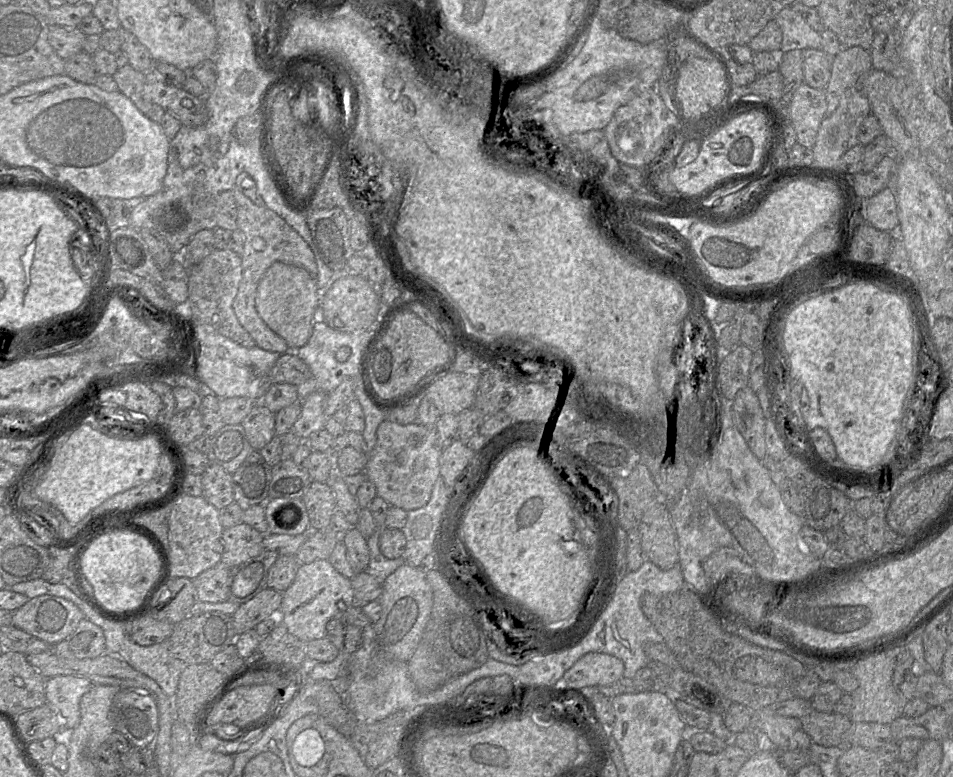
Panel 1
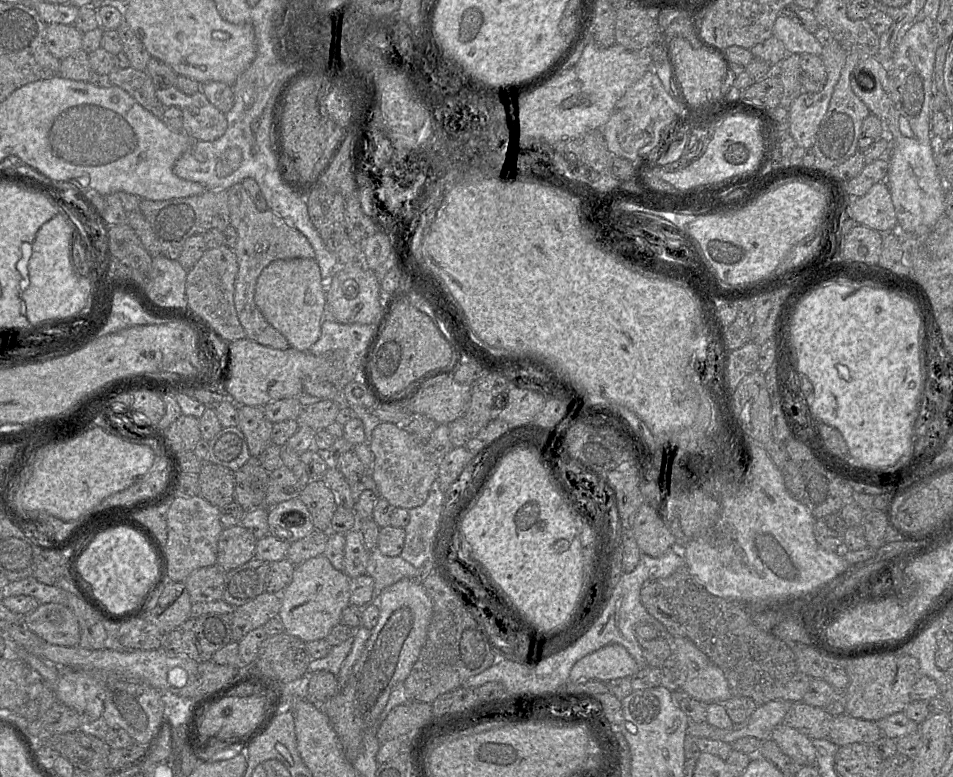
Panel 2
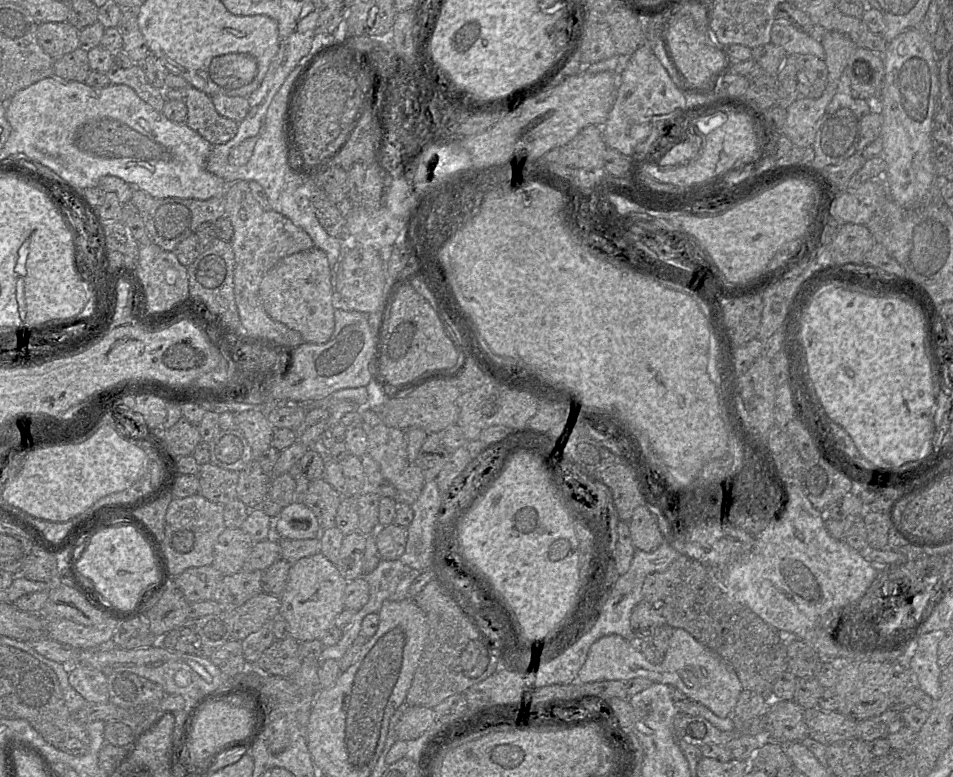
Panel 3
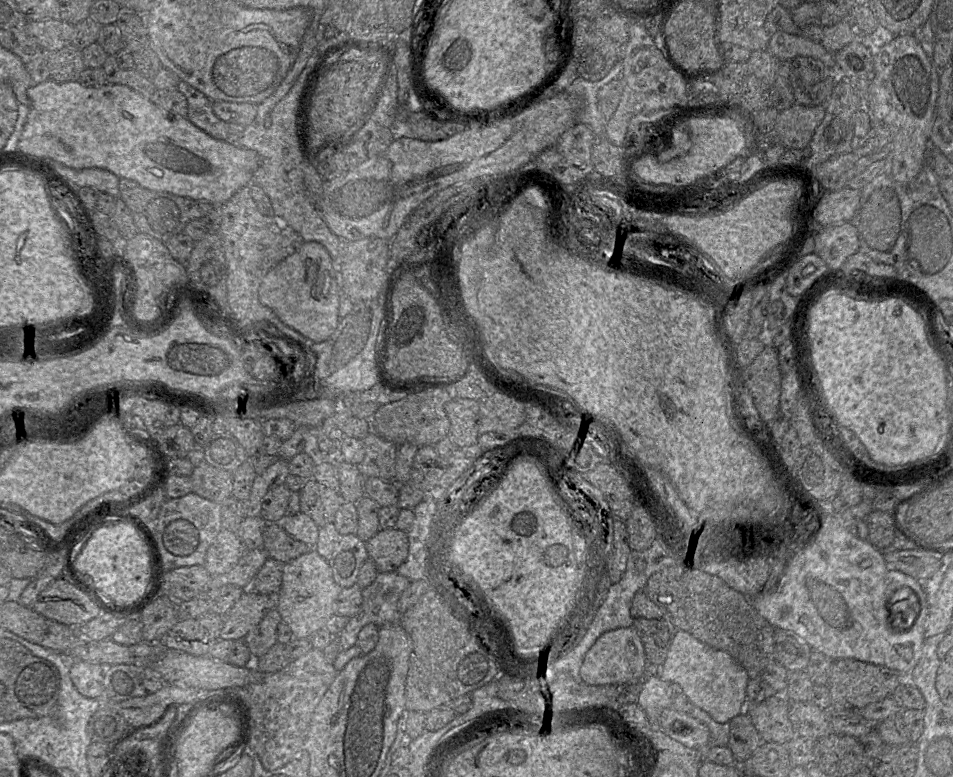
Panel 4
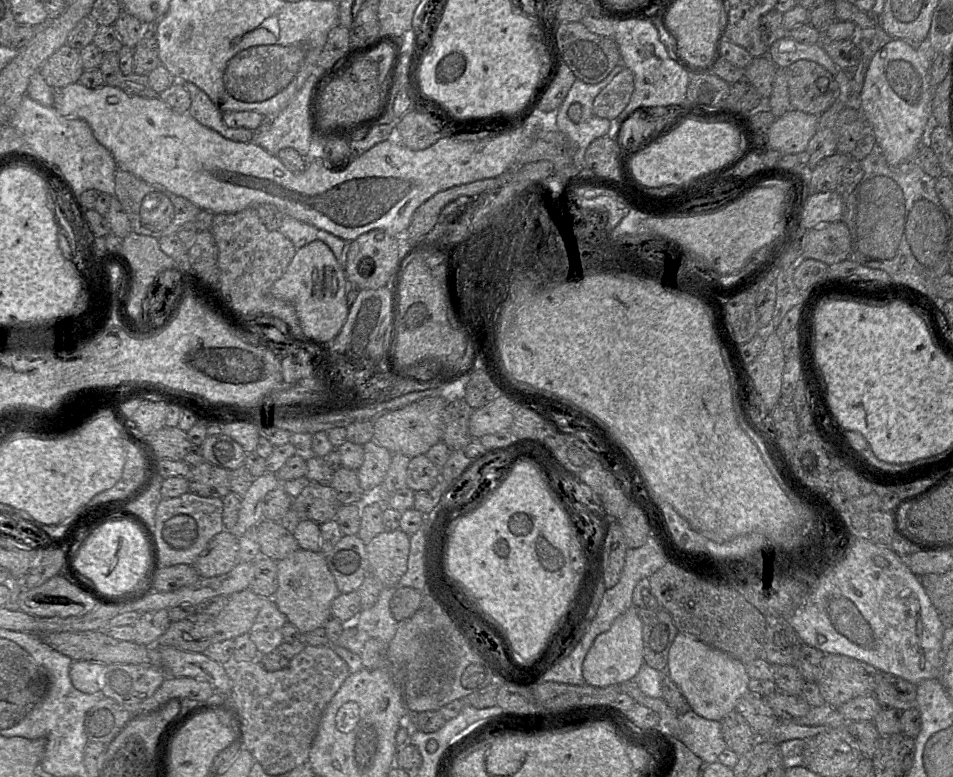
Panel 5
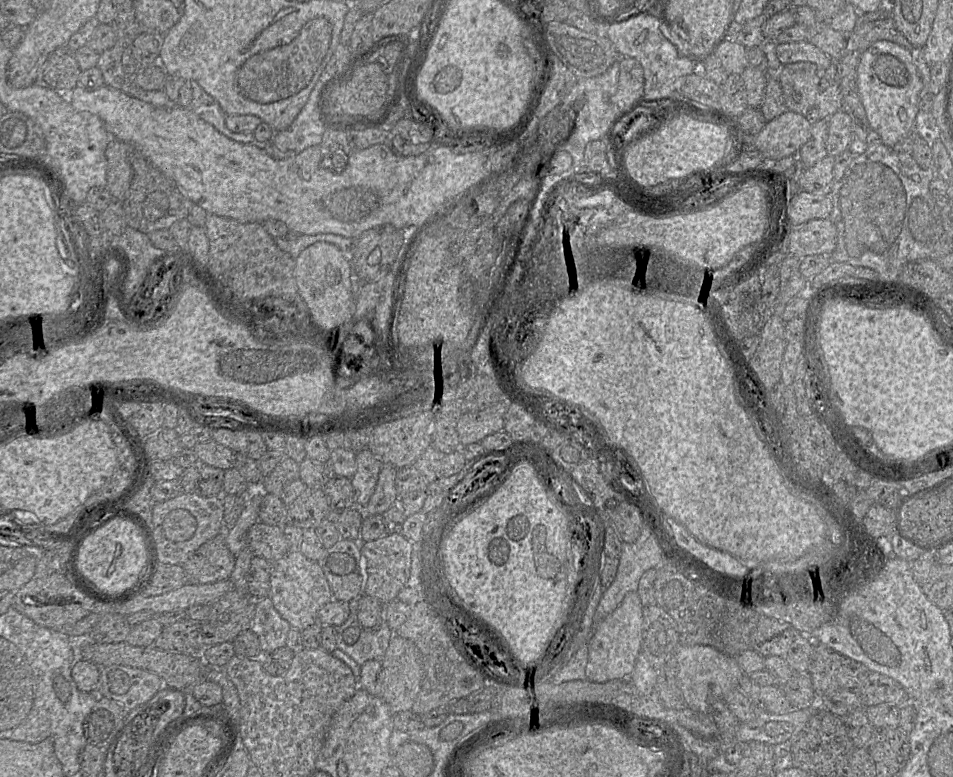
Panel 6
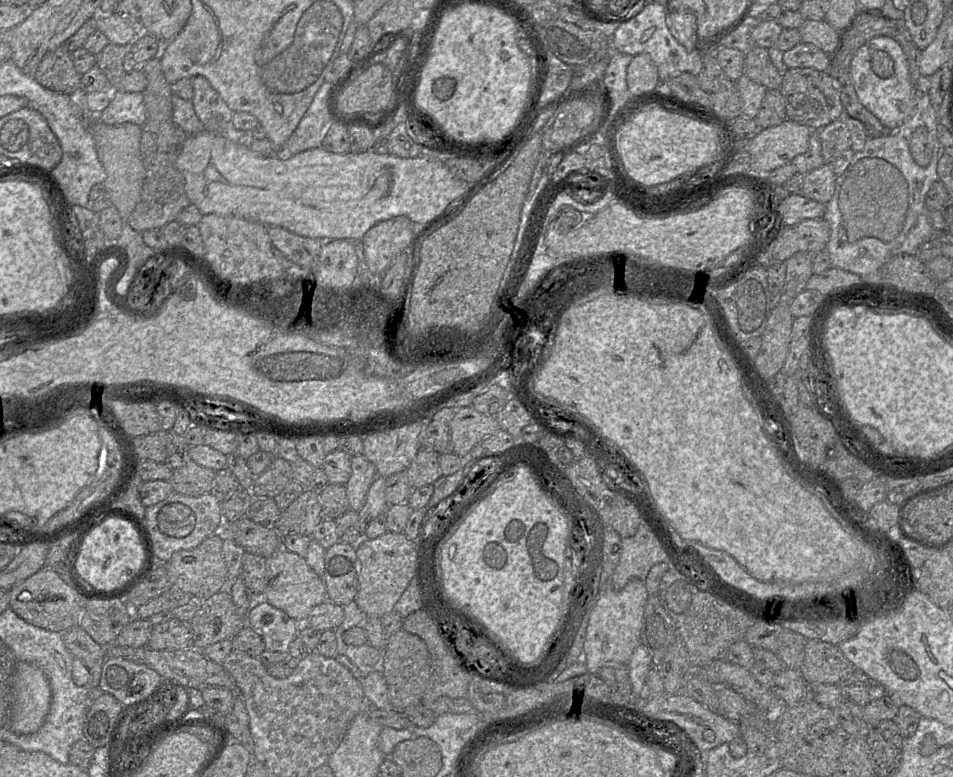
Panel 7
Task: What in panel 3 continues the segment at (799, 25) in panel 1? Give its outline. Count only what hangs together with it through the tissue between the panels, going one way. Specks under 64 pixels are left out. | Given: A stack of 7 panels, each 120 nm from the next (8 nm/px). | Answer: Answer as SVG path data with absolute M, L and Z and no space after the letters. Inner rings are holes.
M774 22L771 30L771 43L782 47L789 56L812 54L825 59L822 44L788 22Z

